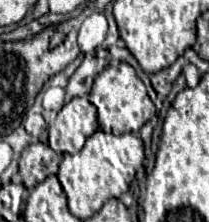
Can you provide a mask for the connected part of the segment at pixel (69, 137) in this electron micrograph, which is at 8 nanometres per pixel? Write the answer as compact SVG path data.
M73 97L48 128L48 145L56 153L79 153L97 127L95 105L85 97Z

